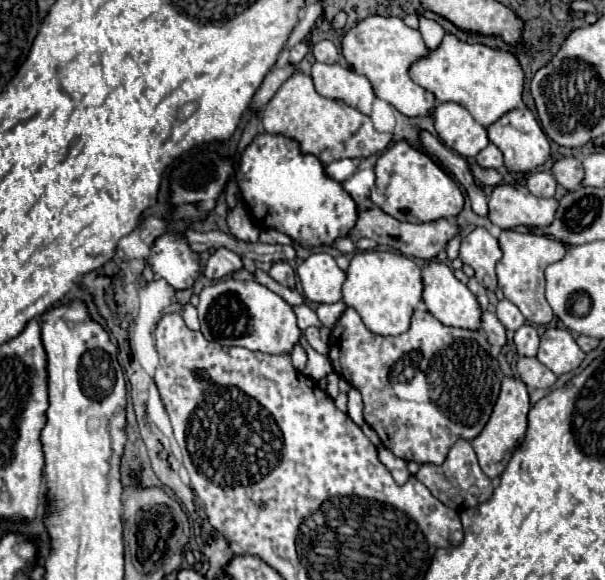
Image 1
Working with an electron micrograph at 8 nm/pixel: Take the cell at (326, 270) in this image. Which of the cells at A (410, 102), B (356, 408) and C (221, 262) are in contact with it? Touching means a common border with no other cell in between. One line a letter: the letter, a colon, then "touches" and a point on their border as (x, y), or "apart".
A: apart
B: apart
C: apart

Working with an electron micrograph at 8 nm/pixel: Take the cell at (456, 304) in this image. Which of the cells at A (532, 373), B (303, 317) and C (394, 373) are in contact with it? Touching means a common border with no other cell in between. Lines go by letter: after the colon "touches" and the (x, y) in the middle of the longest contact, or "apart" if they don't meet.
A: apart
B: apart
C: touches (444, 323)

